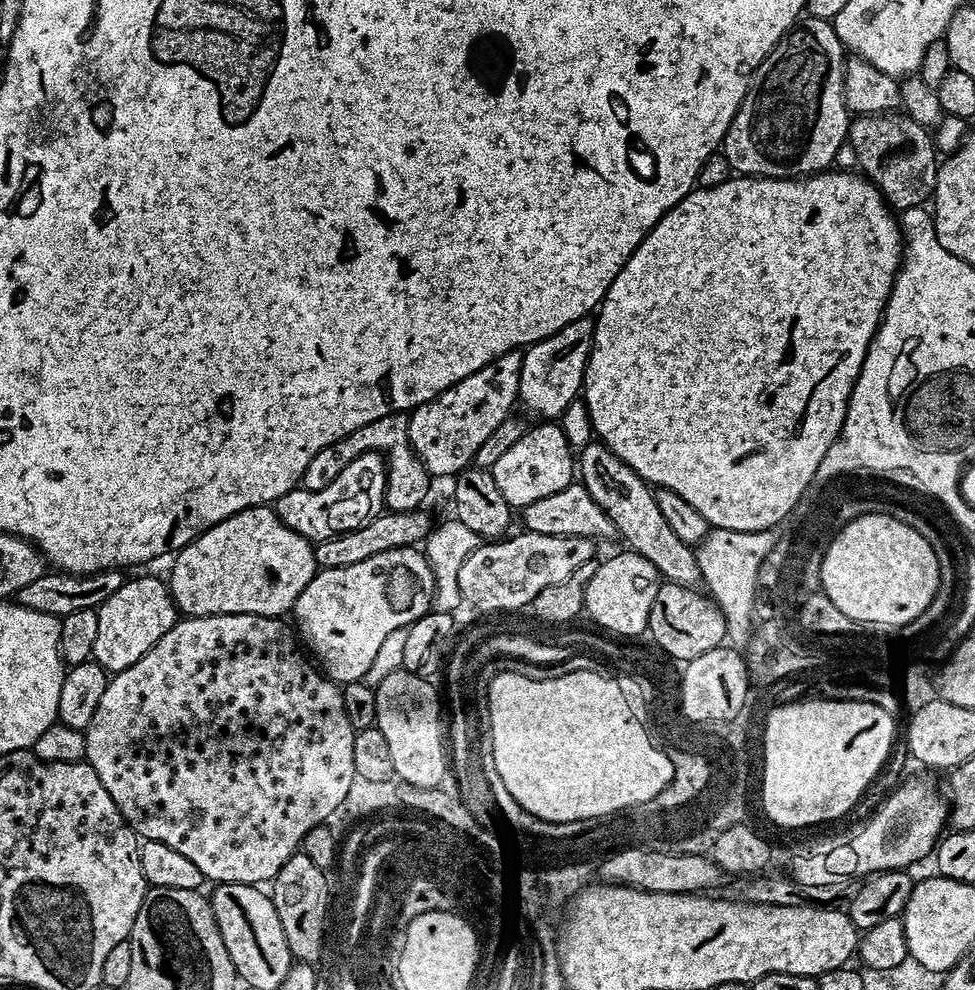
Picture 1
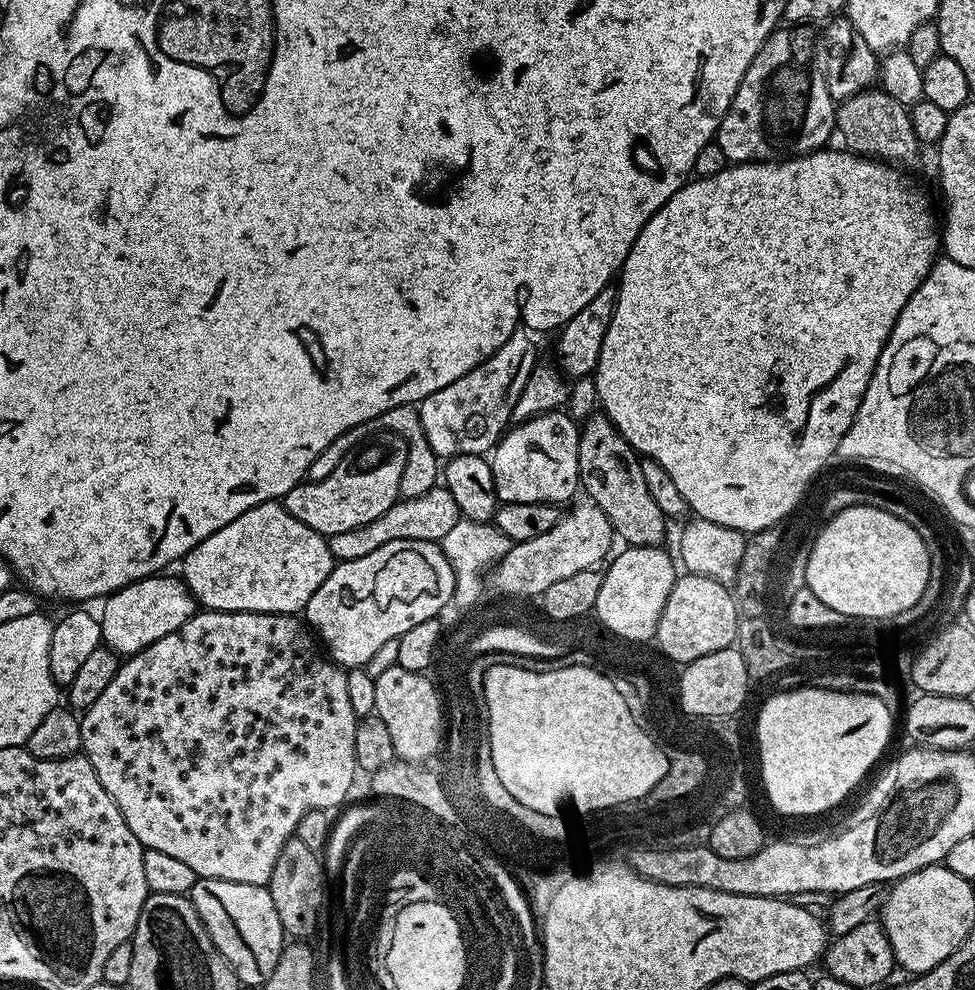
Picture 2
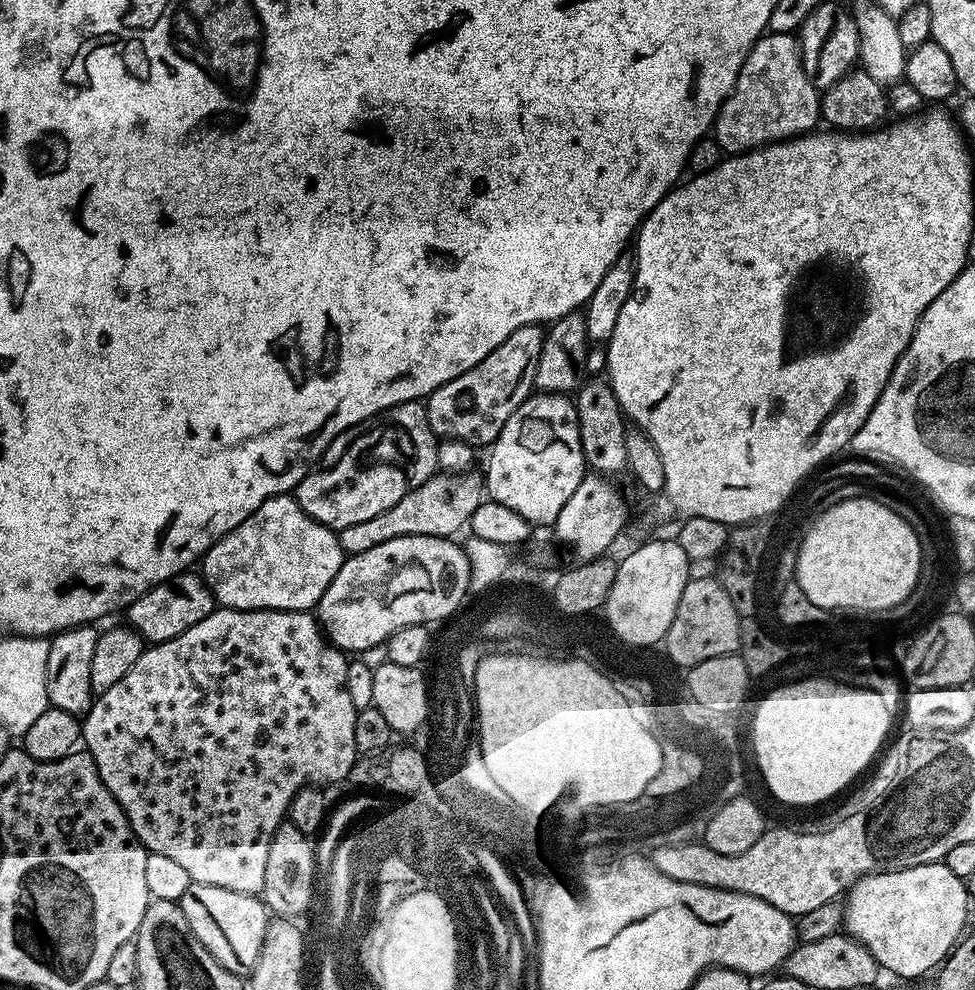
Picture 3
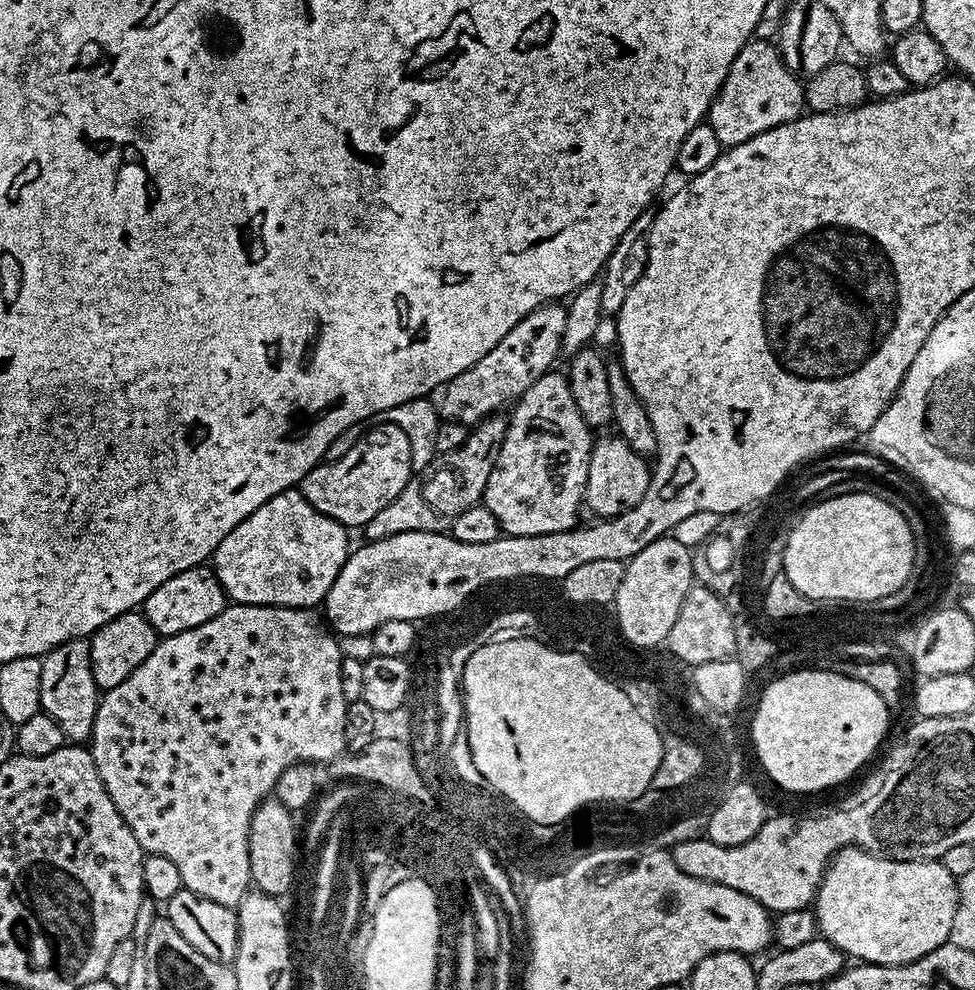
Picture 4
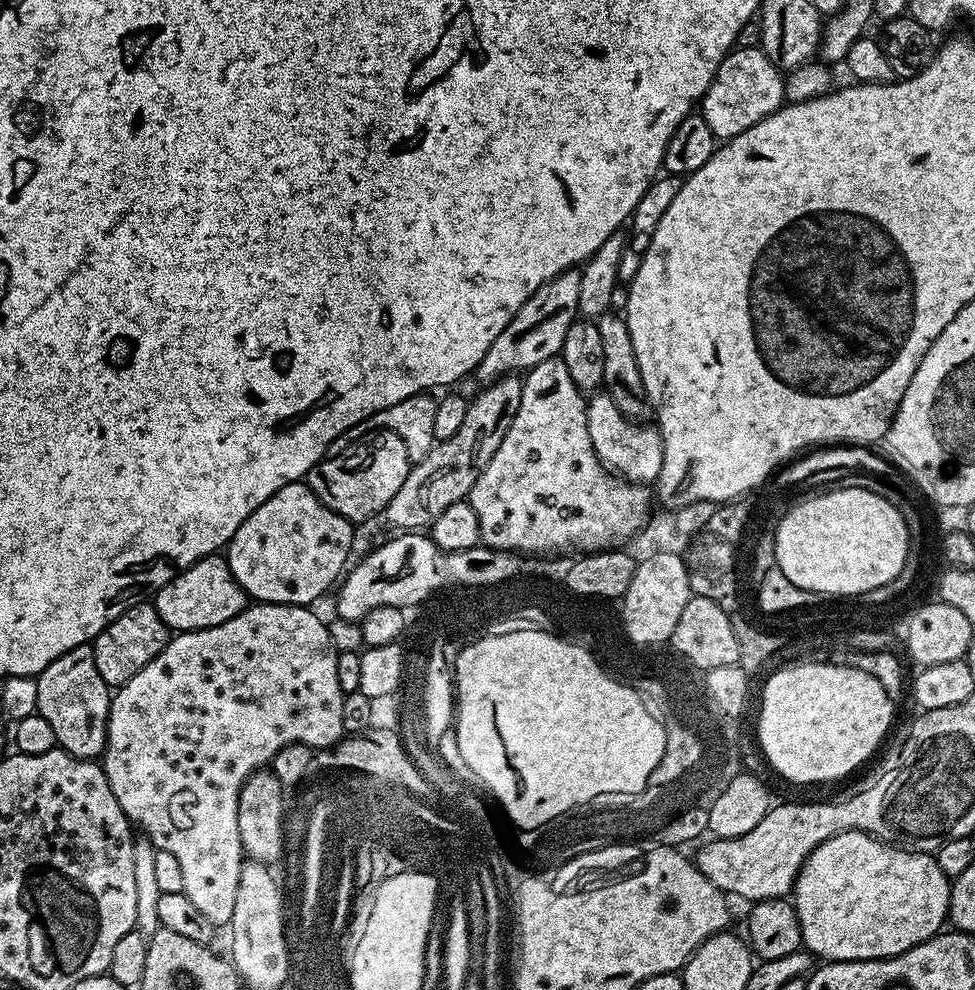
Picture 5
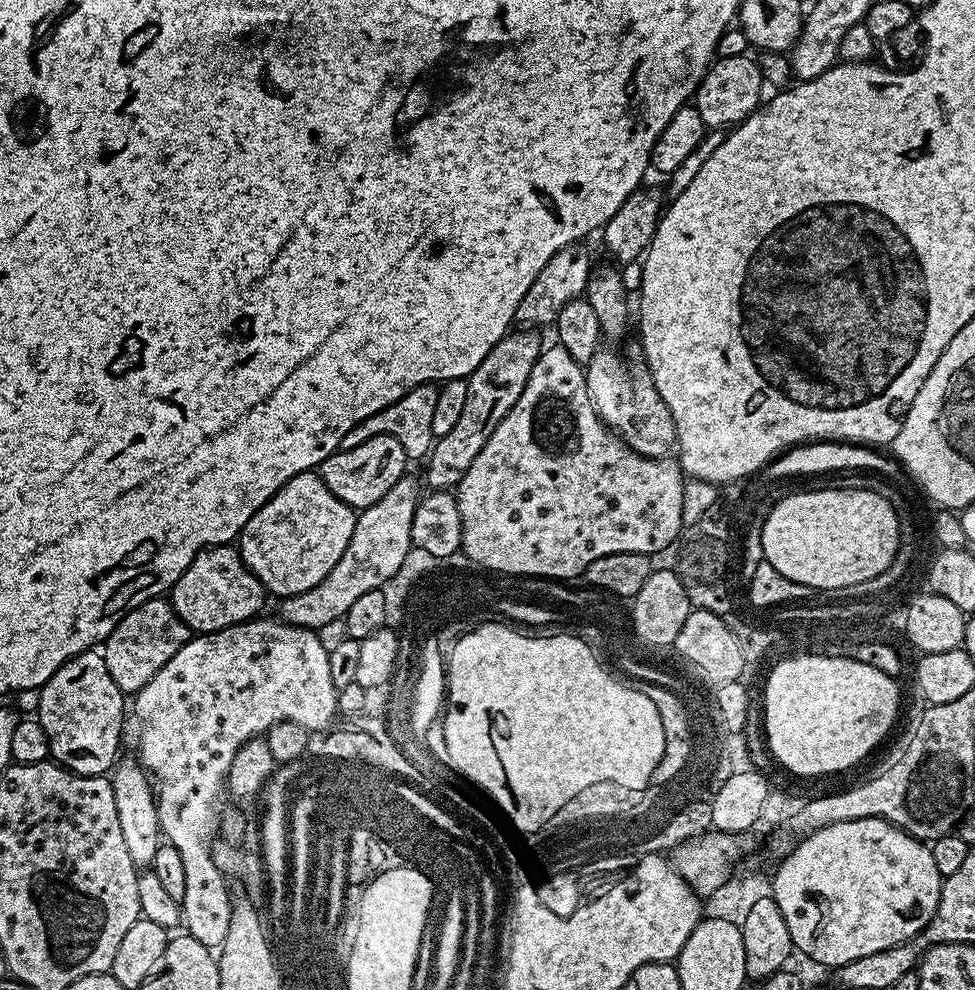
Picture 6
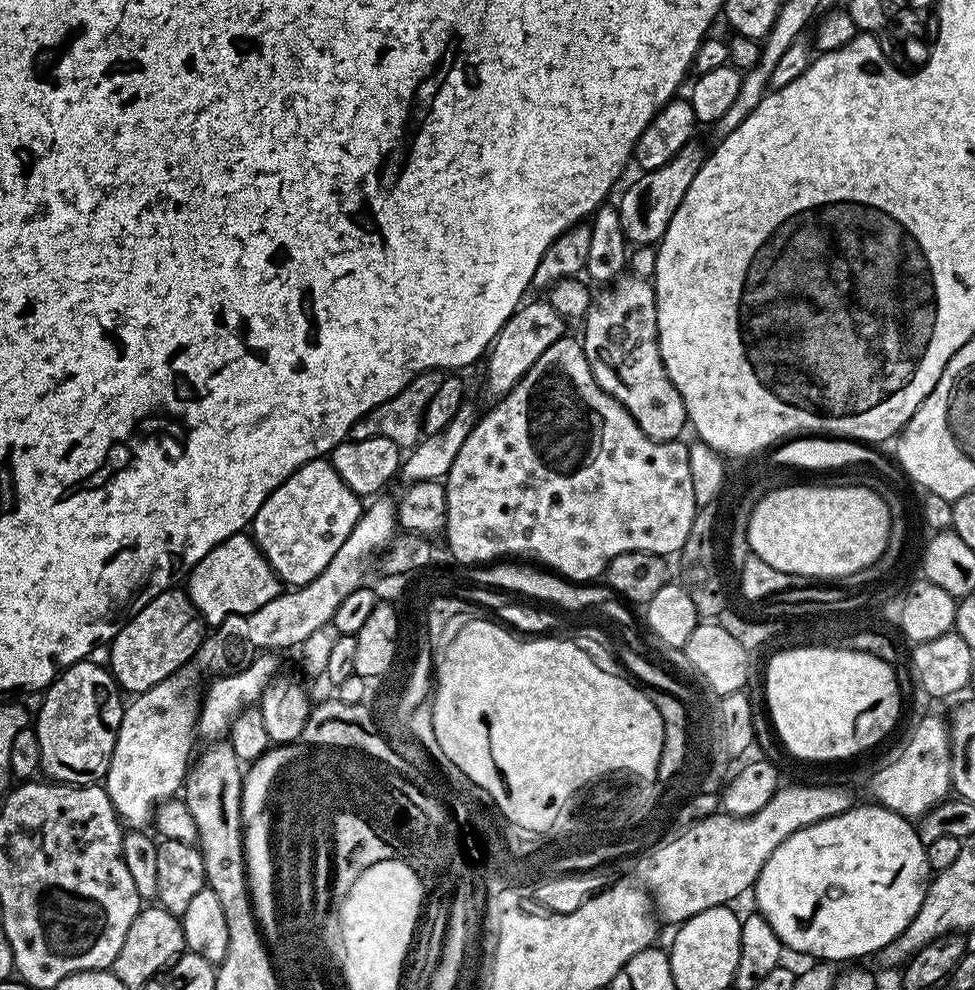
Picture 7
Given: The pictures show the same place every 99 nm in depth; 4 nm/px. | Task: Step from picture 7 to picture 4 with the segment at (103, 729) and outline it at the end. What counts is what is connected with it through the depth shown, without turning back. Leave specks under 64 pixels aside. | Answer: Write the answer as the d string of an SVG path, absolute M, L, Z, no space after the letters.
M87 639L71 640L58 646L43 657L42 682L40 683L40 707L58 726L62 726L65 737L72 742L88 742L92 738L92 727L96 708L100 705L101 689L96 687L90 666L90 643Z

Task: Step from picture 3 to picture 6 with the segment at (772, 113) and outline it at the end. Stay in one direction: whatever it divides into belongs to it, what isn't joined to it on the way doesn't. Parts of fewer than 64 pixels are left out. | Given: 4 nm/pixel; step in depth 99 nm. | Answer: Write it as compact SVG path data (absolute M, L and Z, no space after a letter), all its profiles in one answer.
M751 55L713 59L696 88L694 106L702 114L702 122L708 130L728 130L743 122L762 103L766 81L759 63Z

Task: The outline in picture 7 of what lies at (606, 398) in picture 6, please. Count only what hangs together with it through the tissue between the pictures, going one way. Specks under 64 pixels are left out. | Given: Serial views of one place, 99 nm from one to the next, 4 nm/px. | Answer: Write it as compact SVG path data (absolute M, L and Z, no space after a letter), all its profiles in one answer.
M633 274L617 279L611 286L605 287L600 290L600 293L597 291L593 295L592 305L588 308L588 313L582 321L583 328L584 353L590 362L590 370L598 382L598 386L602 386L602 390L606 390L606 394L613 396L650 438L676 440L679 432L688 424L688 411L682 402L682 394L678 394L674 382L670 382L670 378L666 374L666 366L660 357L655 287L647 279L640 279Z

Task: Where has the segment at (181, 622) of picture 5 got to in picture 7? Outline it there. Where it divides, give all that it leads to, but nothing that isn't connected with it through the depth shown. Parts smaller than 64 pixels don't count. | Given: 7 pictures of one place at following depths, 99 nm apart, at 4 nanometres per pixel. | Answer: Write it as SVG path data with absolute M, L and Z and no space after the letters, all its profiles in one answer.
M237 534L214 546L186 577L186 591L205 625L215 626L231 616L254 614L270 598L280 595L282 581L248 534Z

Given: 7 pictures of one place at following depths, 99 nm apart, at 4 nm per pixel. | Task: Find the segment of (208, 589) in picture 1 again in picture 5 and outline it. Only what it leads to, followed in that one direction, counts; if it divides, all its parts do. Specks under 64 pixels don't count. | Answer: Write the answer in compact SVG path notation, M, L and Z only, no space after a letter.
M307 483L287 484L279 488L269 500L262 502L262 506L258 506L258 510L254 510L254 514L250 514L250 518L246 518L242 526L238 526L234 538L228 541L226 559L230 566L230 574L234 574L238 586L242 586L242 590L248 593L253 601L265 604L315 605L315 600L332 583L335 585L341 579L349 563L352 528L353 521L342 518L342 514L326 507L308 489Z

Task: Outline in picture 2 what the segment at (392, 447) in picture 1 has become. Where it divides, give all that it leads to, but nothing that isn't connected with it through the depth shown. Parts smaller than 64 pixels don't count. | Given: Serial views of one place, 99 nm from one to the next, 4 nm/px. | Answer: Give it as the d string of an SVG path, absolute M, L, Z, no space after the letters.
M403 404L397 408L386 410L378 419L370 420L367 424L354 426L349 432L343 432L341 436L334 438L334 442L330 442L330 446L326 446L326 450L322 450L322 454L318 454L318 458L314 458L314 462L310 462L307 479L321 480L327 478L334 471L334 466L338 466L338 462L342 462L342 458L346 458L346 454L355 444L367 440L370 433L375 434L382 431L396 432L404 439L408 447L406 466L402 470L402 482L400 483L401 497L406 500L422 498L422 494L426 494L431 488L437 487L438 477L442 472L442 464L434 454L434 450L422 430L419 411L411 404Z

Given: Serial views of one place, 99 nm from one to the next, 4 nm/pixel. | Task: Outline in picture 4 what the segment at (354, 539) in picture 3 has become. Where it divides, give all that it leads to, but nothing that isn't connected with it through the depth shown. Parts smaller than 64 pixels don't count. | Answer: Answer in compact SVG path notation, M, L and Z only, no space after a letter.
M493 414L481 420L469 431L466 442L462 442L458 450L436 455L425 468L413 475L402 494L398 494L390 506L374 514L374 518L362 529L363 539L381 540L399 532L447 533L458 514L466 514L466 510L483 501L486 482L490 478L490 470L494 470L494 462L506 438L507 429L507 415Z

